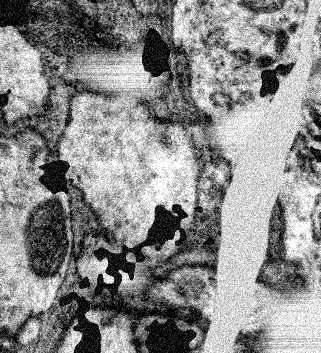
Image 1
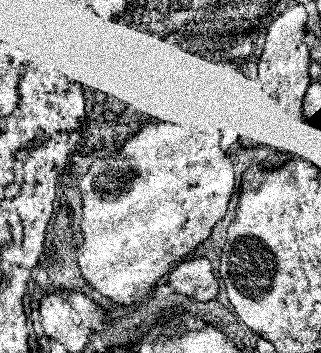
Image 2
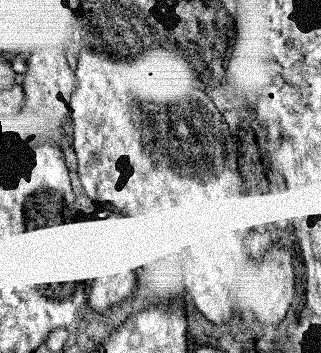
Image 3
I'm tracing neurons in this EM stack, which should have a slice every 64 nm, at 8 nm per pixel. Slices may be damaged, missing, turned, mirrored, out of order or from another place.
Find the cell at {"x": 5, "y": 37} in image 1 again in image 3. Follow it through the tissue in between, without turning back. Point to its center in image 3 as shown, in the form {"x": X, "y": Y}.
{"x": 50, "y": 81}

